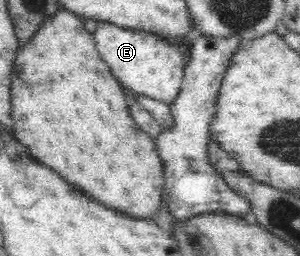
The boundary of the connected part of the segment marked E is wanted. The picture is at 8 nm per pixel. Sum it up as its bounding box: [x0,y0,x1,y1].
[93,22,189,105]

